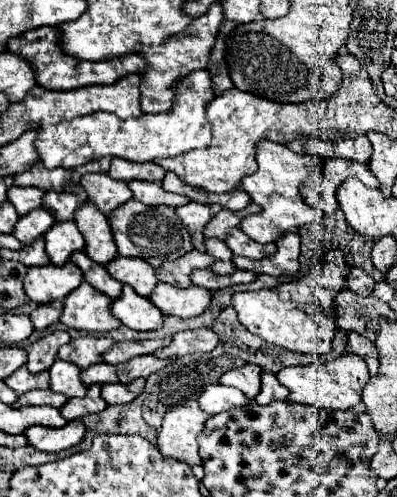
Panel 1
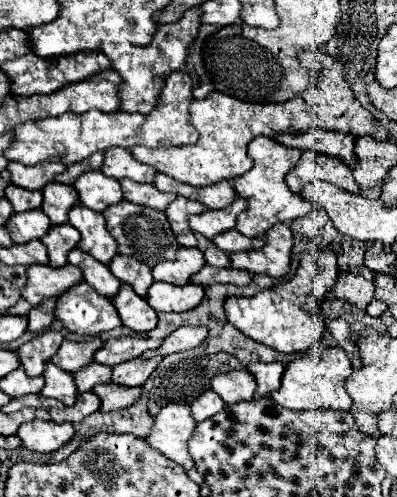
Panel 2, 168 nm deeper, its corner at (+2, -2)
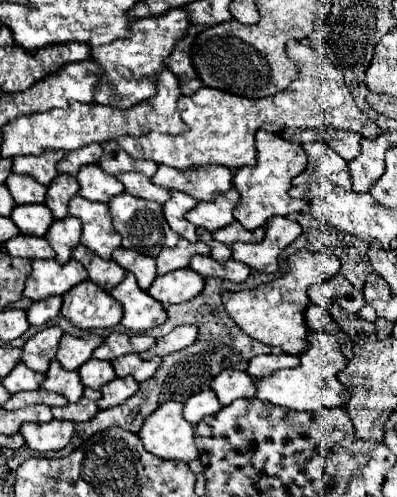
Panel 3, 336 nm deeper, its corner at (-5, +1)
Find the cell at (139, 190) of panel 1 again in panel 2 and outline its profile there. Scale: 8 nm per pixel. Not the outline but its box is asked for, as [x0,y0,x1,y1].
[120,179,176,211]

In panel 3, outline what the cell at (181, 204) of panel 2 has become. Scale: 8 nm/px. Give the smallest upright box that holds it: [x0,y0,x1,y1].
[163,192,197,242]

